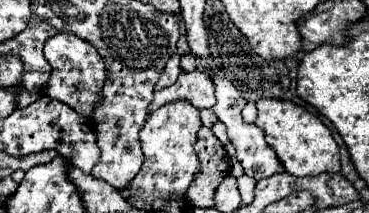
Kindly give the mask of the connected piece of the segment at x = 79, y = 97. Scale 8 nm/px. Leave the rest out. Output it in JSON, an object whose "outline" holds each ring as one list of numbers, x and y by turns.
{"outline":[[55,35,47,39,43,49,45,59,51,65,51,77,43,89,45,95,71,105,79,115,93,123,93,109,101,101,101,87,107,81,107,69,103,57,95,51,93,45,79,39,77,35]]}

